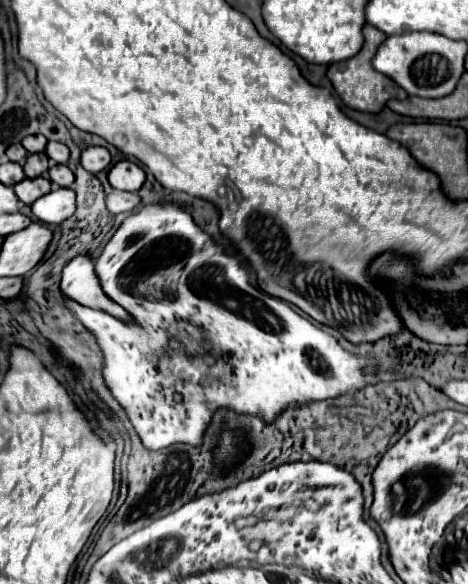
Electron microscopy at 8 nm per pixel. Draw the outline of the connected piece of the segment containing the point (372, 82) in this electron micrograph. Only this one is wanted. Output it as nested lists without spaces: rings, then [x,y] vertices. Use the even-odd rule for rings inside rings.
[[[367,24],[363,28],[363,34],[365,34],[365,44],[361,48],[361,52],[349,60],[343,60],[343,62],[335,62],[329,66],[329,80],[333,82],[337,94],[341,96],[341,100],[353,108],[353,110],[359,110],[359,112],[371,112],[371,114],[377,114],[383,110],[383,106],[391,100],[391,98],[399,98],[399,100],[405,100],[407,94],[387,76],[379,74],[373,66],[371,66],[371,58],[375,56],[375,50],[379,48],[379,44],[387,38],[387,34],[383,34],[381,30],[377,30],[375,26]]]

